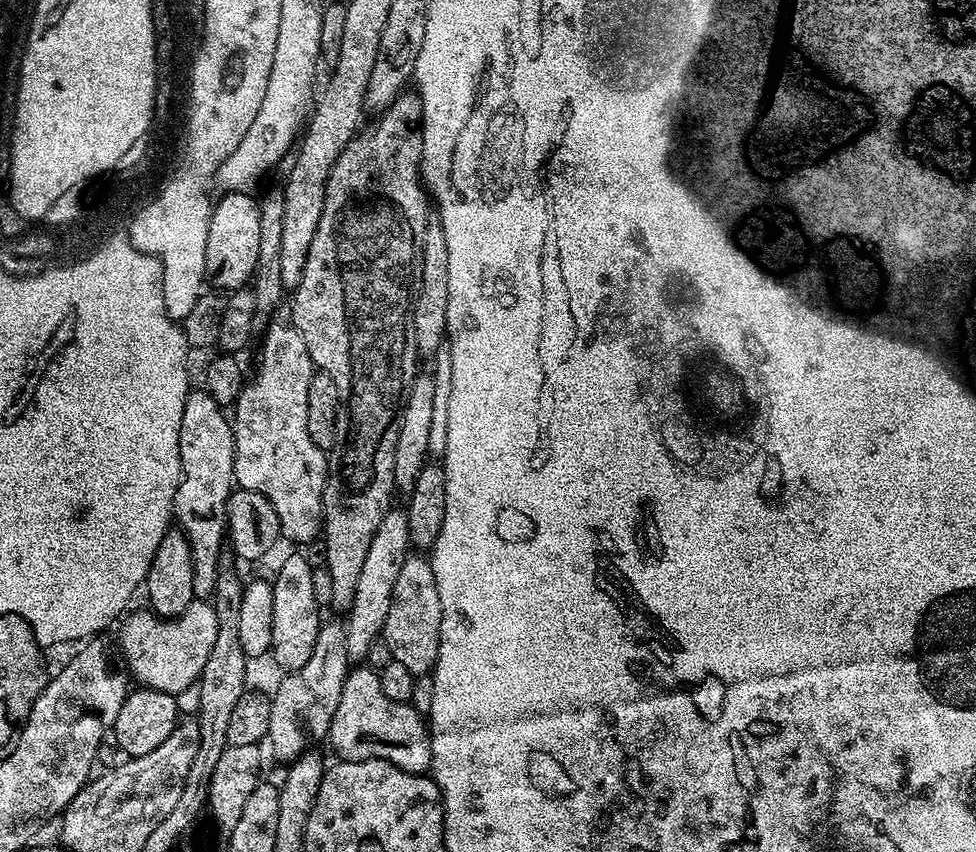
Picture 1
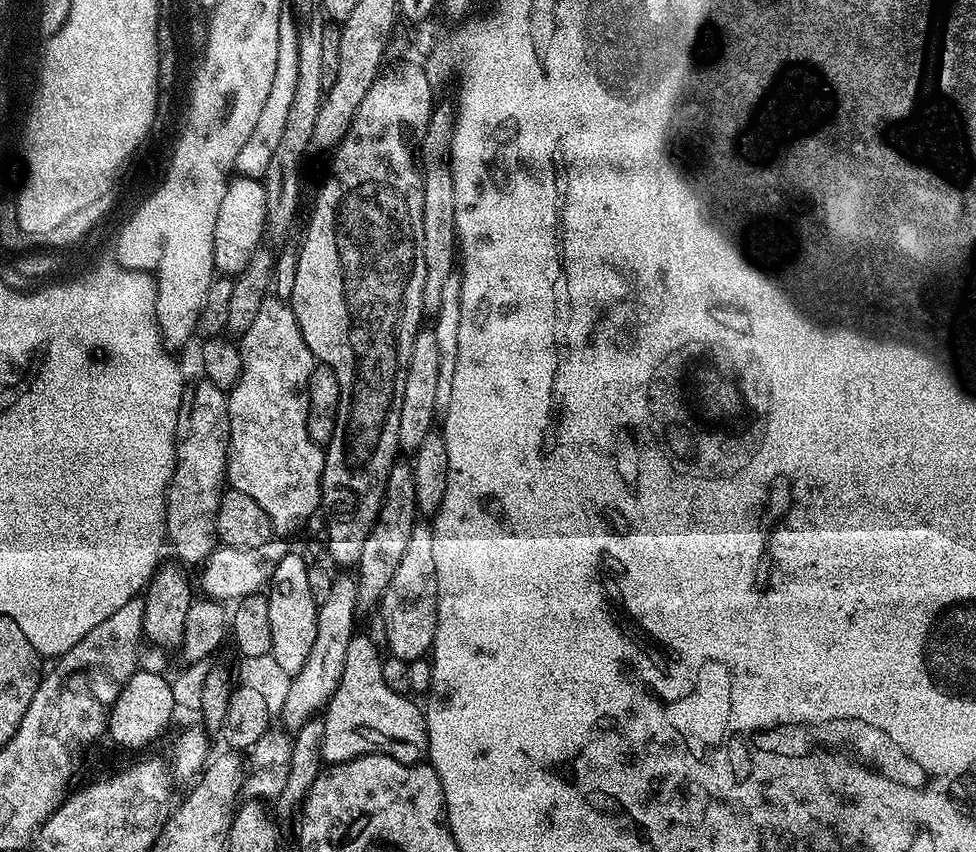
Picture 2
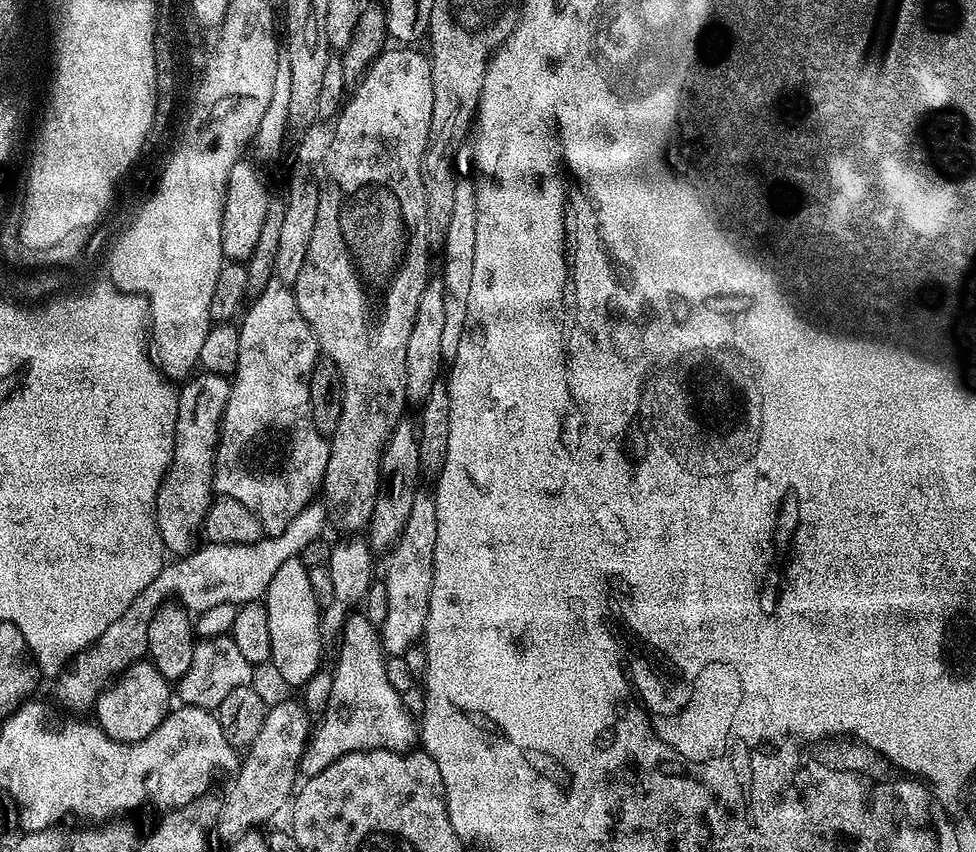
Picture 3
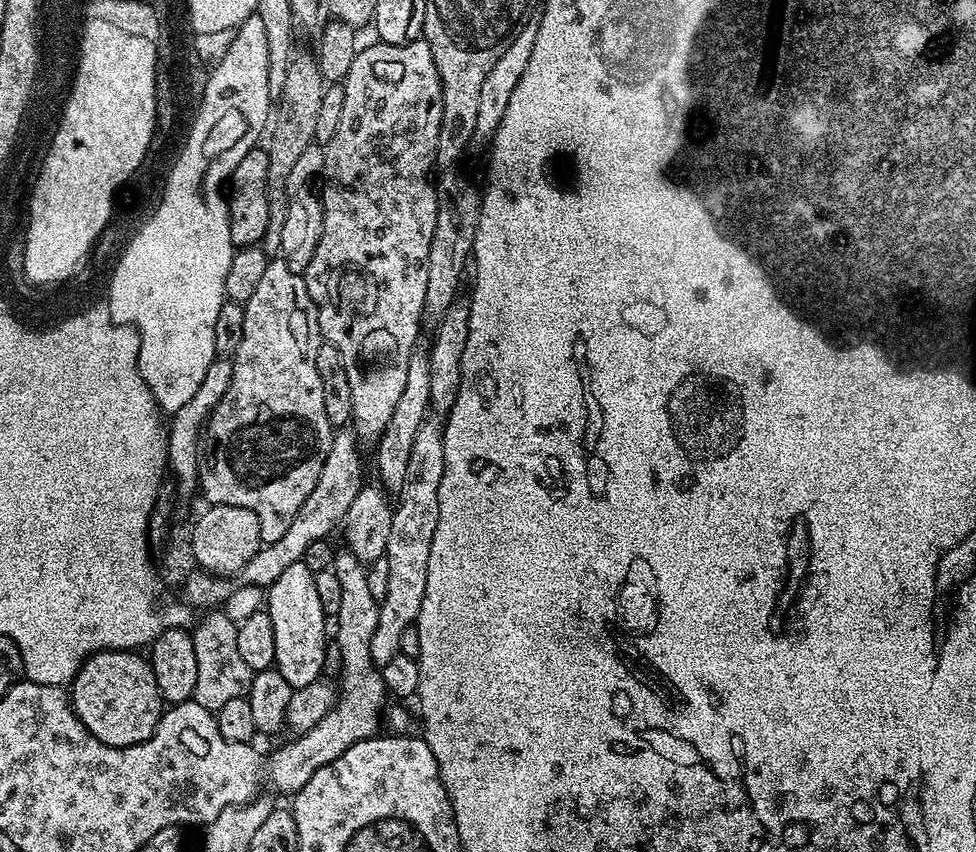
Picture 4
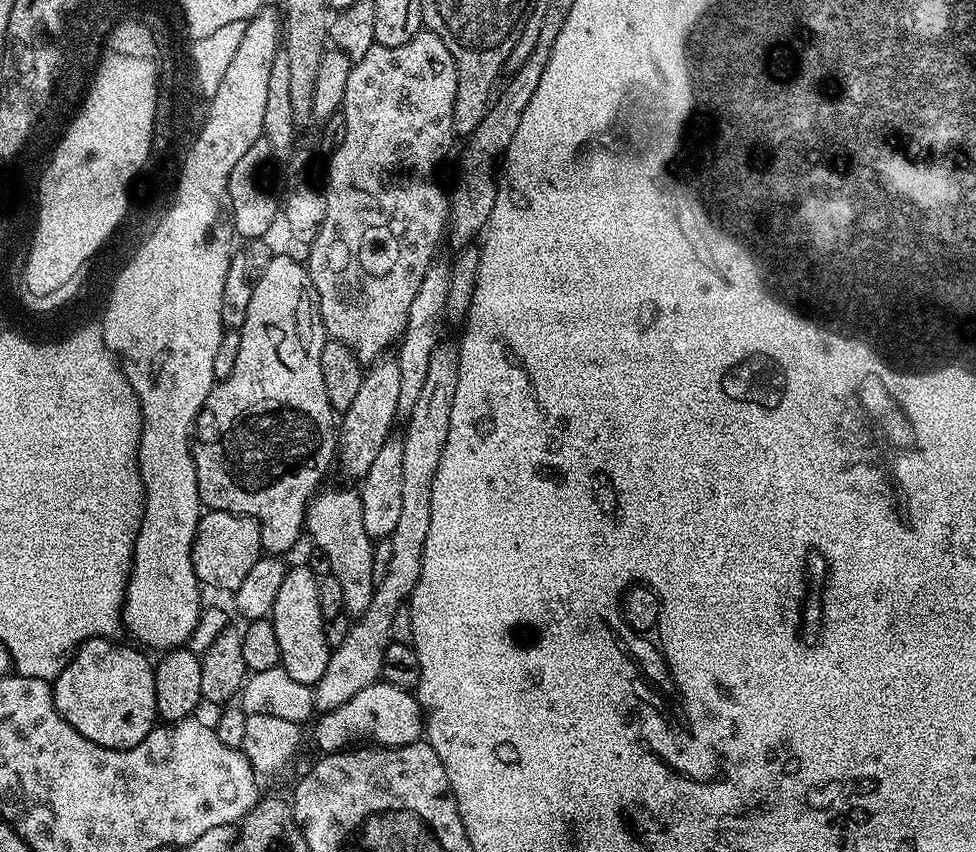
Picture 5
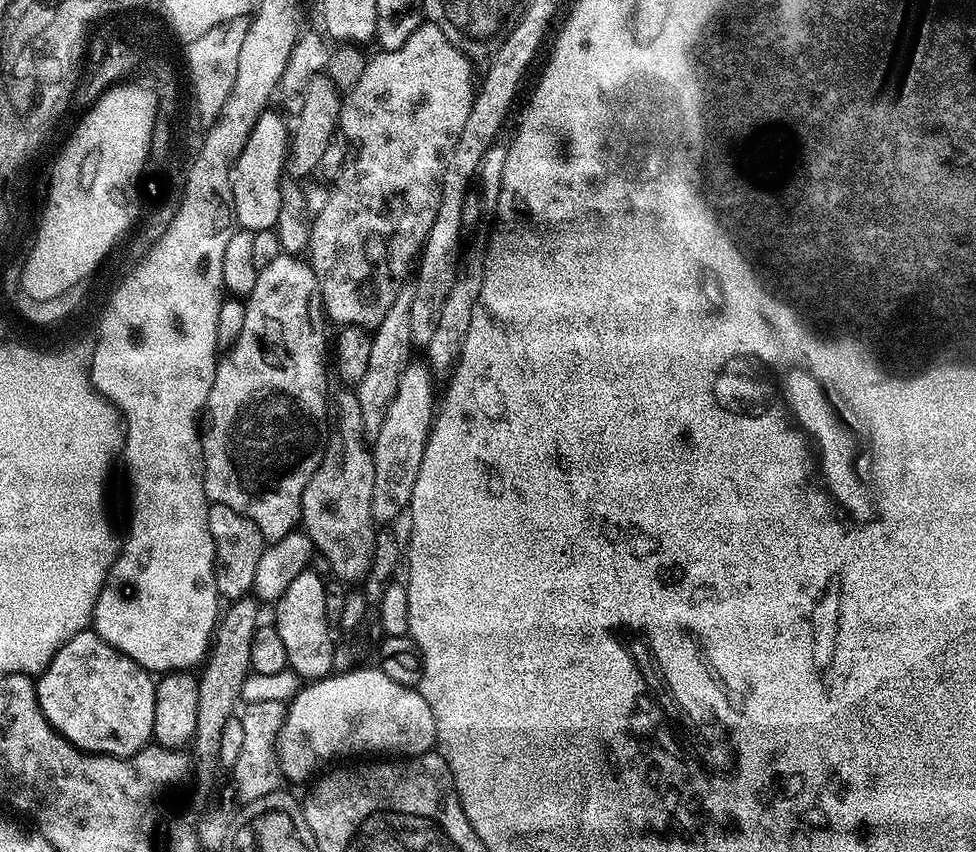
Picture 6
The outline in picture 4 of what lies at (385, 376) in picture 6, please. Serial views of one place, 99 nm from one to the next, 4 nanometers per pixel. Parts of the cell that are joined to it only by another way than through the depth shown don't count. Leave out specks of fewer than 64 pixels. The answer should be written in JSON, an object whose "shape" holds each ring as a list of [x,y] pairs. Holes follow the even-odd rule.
{"shape":[[[340,430],[333,435],[330,454],[326,454],[326,462],[322,462],[322,474],[318,474],[318,482],[314,490],[310,490],[310,498],[302,502],[298,514],[294,514],[294,522],[290,522],[290,530],[278,538],[278,542],[267,546],[261,546],[258,554],[246,562],[242,573],[243,583],[257,584],[260,588],[267,589],[282,573],[294,562],[304,560],[307,552],[315,546],[319,540],[324,540],[332,531],[341,527],[346,510],[350,510],[350,502],[360,492],[362,487],[362,470],[364,460],[360,457],[361,445],[355,431]]]}

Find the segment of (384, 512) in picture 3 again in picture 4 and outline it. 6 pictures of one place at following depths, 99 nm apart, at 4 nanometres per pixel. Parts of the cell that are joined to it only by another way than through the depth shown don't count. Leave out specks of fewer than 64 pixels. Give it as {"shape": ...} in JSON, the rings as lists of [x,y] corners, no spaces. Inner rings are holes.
{"shape":[[[413,351],[406,366],[406,386],[394,406],[394,414],[390,414],[390,422],[386,422],[386,430],[382,430],[379,440],[375,441],[376,472],[380,475],[379,483],[385,492],[399,494],[406,482],[406,466],[410,466],[410,449],[414,446],[414,434],[418,434],[418,426],[425,420],[430,410],[430,362],[427,351]]]}

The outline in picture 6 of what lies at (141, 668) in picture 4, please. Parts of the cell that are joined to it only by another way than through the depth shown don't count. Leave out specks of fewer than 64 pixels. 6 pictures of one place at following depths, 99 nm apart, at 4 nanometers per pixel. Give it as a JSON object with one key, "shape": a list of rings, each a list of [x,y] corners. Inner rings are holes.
{"shape":[[[95,630],[79,632],[78,634],[74,634],[74,638],[67,640],[54,654],[50,666],[46,666],[46,670],[40,673],[38,679],[35,681],[35,686],[40,709],[44,712],[44,716],[50,722],[52,728],[55,729],[60,736],[66,737],[71,744],[75,745],[75,747],[82,752],[91,752],[93,755],[105,755],[118,758],[130,757],[136,752],[140,752],[144,747],[147,747],[147,744],[153,737],[154,705],[157,702],[153,675],[138,666],[138,664],[128,656],[123,656],[117,648],[111,648]]]}

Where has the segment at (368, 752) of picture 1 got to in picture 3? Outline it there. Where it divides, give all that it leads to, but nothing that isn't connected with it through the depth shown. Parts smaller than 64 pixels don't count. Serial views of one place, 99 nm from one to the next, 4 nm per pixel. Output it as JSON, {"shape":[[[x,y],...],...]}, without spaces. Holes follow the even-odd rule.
{"shape":[[[365,614],[345,616],[338,633],[340,657],[332,668],[333,685],[329,704],[326,706],[321,724],[315,725],[305,748],[300,767],[301,777],[322,774],[338,758],[351,752],[369,752],[375,748],[391,752],[409,751],[418,740],[418,724],[404,709],[405,697],[390,686],[384,665],[386,653],[382,643],[382,632]]]}

